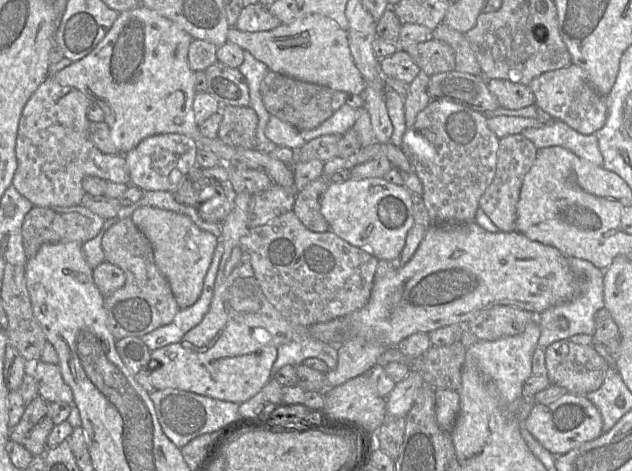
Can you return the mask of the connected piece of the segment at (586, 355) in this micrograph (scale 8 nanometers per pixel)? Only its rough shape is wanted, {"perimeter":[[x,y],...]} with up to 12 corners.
{"perimeter":[[559,340],[545,349],[551,384],[598,390],[611,367],[593,345]]}

